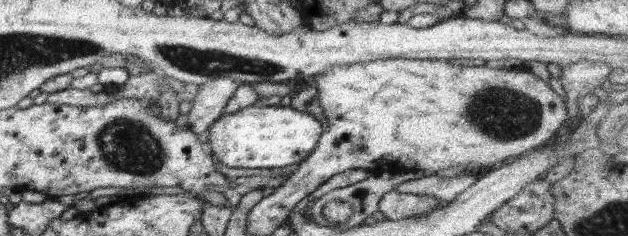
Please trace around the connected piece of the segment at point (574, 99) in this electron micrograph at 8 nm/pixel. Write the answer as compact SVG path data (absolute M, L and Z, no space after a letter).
M578 62L562 66L561 84L565 90L567 116L580 114L579 99L590 93L596 93L600 84L608 79L612 68L607 63Z

